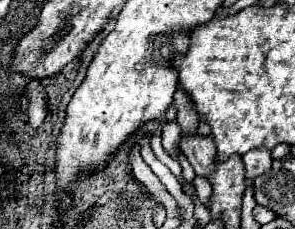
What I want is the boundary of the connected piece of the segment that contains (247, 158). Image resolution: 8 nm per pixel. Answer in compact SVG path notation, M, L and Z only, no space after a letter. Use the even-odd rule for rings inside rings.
M257 148L257 150L249 150L247 154L243 154L243 164L245 164L245 176L251 182L255 176L265 174L271 168L271 154L269 150Z

